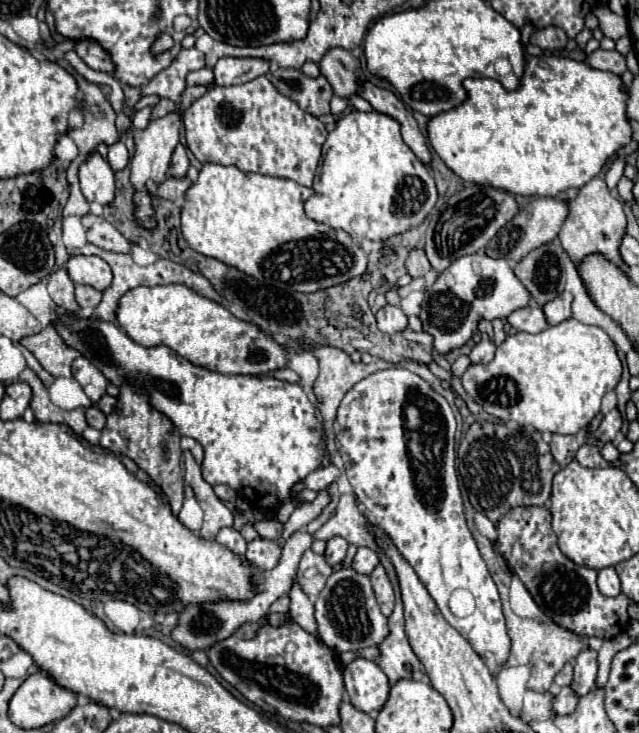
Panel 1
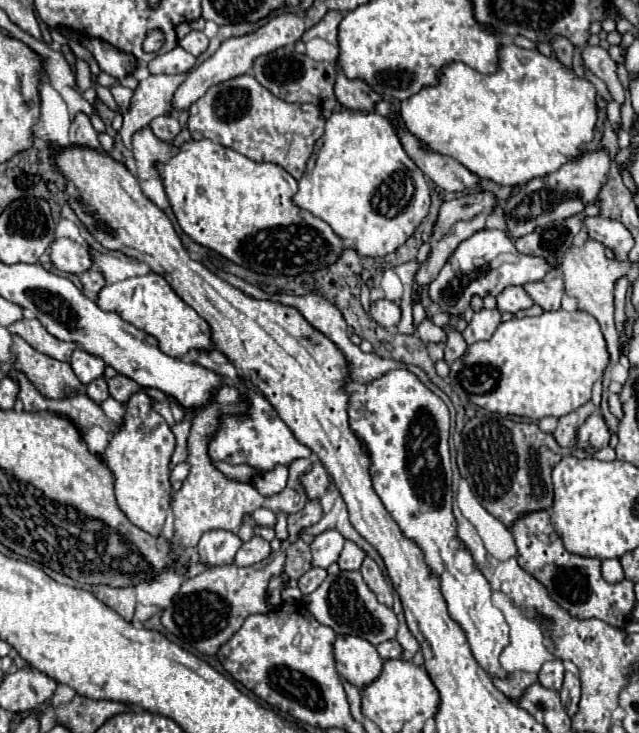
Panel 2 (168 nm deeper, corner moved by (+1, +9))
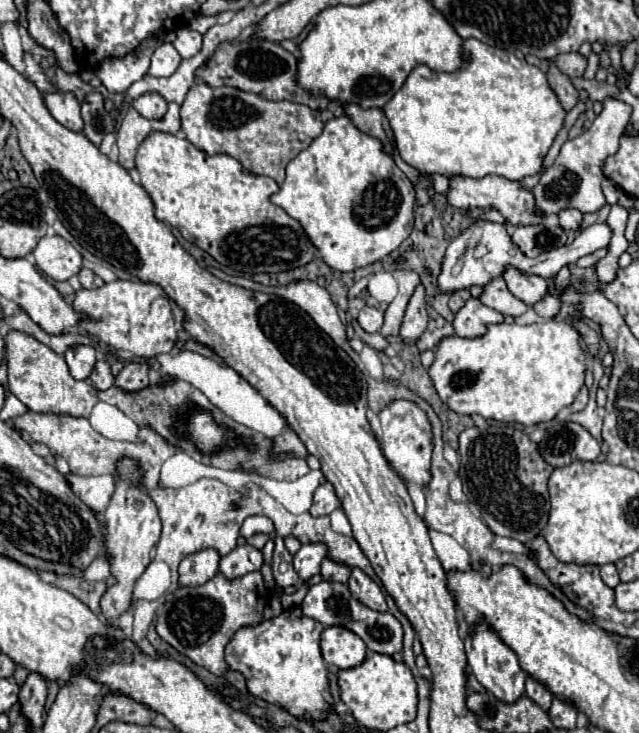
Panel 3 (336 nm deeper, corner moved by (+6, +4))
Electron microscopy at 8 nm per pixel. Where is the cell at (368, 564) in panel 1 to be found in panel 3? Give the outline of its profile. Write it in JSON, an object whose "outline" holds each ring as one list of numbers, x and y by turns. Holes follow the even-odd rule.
{"outline":[[325,559,321,561,321,577,325,581,337,581,337,583,347,583,351,575,351,569,347,565,341,565,341,563,335,563,331,559]]}

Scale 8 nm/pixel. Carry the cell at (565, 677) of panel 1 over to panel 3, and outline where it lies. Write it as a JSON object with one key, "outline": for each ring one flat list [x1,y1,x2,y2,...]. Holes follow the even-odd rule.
{"outline":[[529,677,527,679,527,697,533,701,533,703,537,703,541,709,549,709,551,707,551,701,553,701,553,695,551,695,551,691,543,685,543,683,539,683,539,681,535,681,533,677]]}

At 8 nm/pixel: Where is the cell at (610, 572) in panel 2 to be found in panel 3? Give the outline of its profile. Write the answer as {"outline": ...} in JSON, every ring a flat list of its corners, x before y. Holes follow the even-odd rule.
{"outline":[[607,563,601,567,601,579,609,585,609,587,617,587,619,585,619,573,617,567,613,563]]}

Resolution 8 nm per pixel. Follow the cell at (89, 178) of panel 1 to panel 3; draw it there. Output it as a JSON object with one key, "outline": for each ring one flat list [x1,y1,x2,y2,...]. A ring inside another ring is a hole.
{"outline":[[71,91,47,93,45,105,47,105,49,113,67,129,71,129,71,131,83,129,83,121,81,121,81,115,79,115,79,101,77,101,75,93,71,93]]}

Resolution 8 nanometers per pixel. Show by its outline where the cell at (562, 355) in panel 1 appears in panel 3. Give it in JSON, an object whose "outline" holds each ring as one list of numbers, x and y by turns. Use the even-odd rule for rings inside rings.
{"outline":[[549,319,533,325,487,325,485,335,481,337,443,337,435,349,435,361,427,373,437,389,437,395,451,411,531,427,541,421,551,421,563,407,569,407,575,401,585,377,585,353,579,339,581,333,563,319]]}

